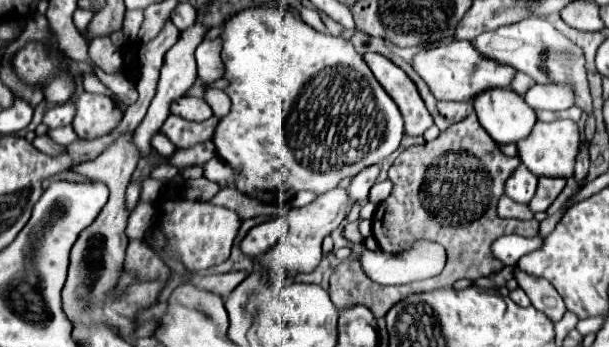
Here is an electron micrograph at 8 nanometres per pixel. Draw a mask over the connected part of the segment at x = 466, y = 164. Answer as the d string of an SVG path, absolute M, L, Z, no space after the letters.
M475 114L451 124L435 140L403 150L389 168L393 192L389 196L389 206L385 200L373 216L373 236L381 250L409 250L413 248L415 240L435 240L447 250L445 270L423 282L411 282L405 286L377 286L373 280L363 280L361 266L343 262L331 276L329 294L333 304L339 310L363 304L377 318L381 318L393 304L411 294L451 288L453 282L461 278L477 280L501 270L503 264L489 250L491 242L503 234L535 236L539 230L537 220L501 220L495 212L497 200L503 196L503 184L519 164L519 158L509 158L501 152L499 144L491 140Z

